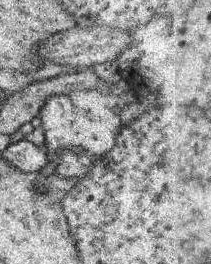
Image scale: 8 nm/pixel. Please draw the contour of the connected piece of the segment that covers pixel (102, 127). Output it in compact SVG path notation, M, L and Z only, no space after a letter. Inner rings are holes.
M95 89L73 90L64 95L47 98L38 112L41 121L39 128L47 153L61 147L83 148L87 156L93 160L102 157L115 144L116 134L121 127L118 112L113 95L100 93Z

